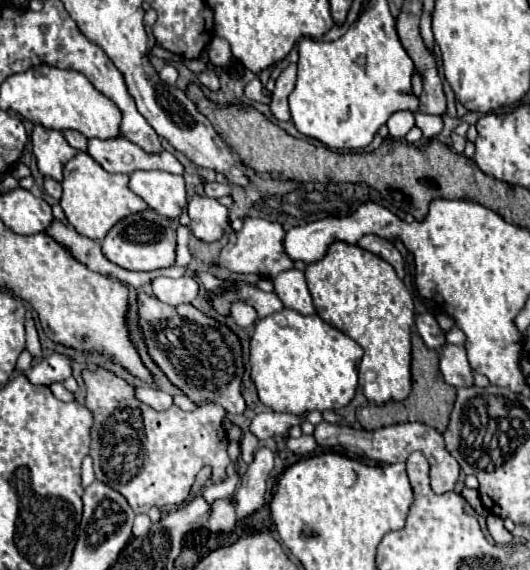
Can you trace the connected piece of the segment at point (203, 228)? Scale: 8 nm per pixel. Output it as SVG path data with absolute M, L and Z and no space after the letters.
M194 196L188 202L192 234L202 242L216 242L228 226L228 208L208 196Z

